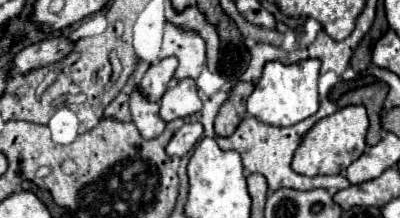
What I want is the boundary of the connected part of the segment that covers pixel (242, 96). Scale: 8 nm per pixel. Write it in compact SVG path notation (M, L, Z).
M238 82L232 88L230 98L222 104L216 122L214 122L214 130L218 136L232 136L234 130L238 128L238 124L242 122L242 118L246 116L246 98L252 94L254 84L252 82Z

